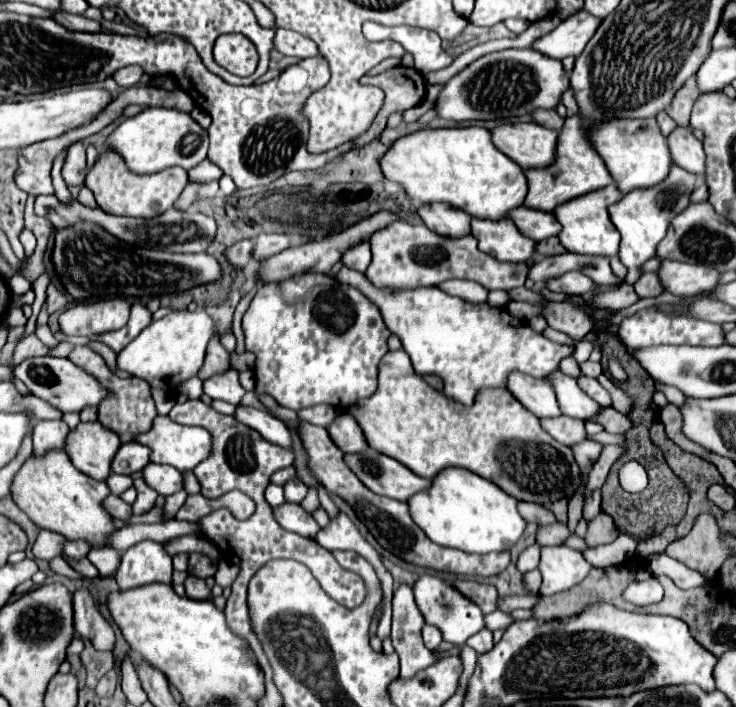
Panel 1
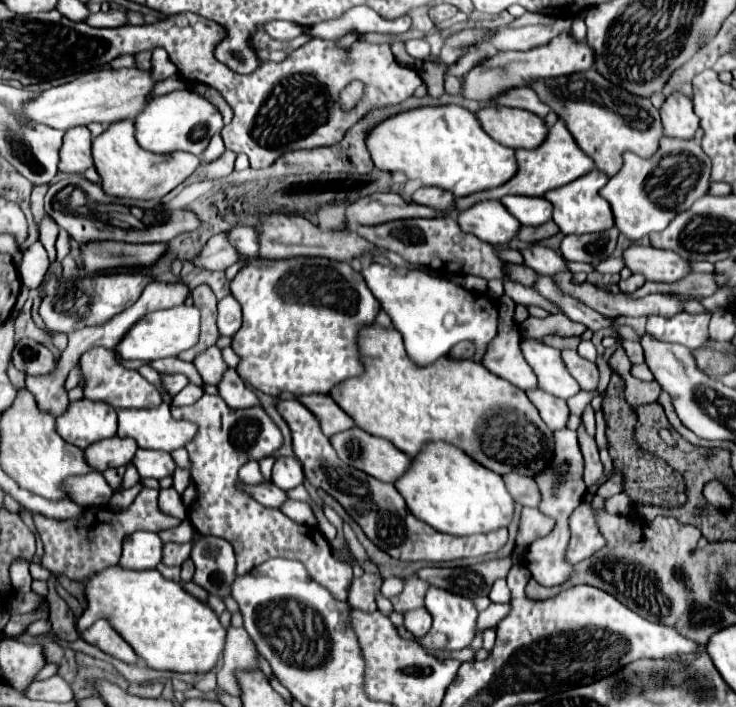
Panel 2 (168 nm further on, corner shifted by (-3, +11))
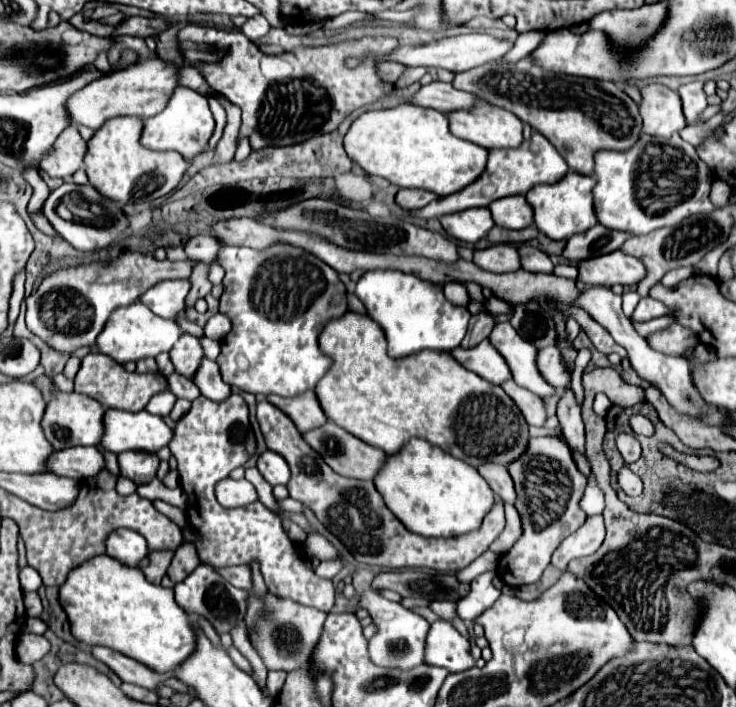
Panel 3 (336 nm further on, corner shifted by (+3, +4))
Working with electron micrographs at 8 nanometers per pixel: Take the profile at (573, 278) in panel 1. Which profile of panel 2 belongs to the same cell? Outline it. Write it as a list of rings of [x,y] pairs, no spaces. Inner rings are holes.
[[[531,245],[527,249],[521,249],[521,255],[523,255],[523,263],[527,267],[531,267],[537,273],[547,275],[547,277],[567,269],[565,261],[559,257],[559,253],[549,247],[543,247],[543,245]]]

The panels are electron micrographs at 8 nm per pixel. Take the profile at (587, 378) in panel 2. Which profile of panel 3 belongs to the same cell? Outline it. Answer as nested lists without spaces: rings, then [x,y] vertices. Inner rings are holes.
[[[555,346],[539,350],[539,372],[551,386],[557,388],[557,398],[561,398],[571,384],[571,370],[567,368],[567,364],[563,364]]]

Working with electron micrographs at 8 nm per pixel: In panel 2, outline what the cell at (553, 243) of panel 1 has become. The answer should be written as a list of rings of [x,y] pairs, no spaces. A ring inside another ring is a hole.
[[[547,221],[545,225],[539,225],[539,227],[525,227],[525,225],[521,225],[519,231],[517,231],[517,239],[523,241],[523,243],[537,243],[541,239],[553,237],[555,233],[559,233],[559,229],[557,229],[557,225],[553,221]]]

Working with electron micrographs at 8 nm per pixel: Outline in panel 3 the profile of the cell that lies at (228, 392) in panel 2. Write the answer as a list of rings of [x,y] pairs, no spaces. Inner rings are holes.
[[[203,358],[193,382],[199,386],[201,394],[213,402],[223,402],[227,400],[227,396],[231,396],[231,386],[223,382],[219,374],[219,366],[213,360]]]

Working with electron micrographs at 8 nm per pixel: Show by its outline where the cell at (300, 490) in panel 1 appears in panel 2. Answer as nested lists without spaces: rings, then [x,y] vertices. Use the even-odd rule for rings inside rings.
[[[275,457],[273,465],[273,479],[279,489],[293,489],[305,481],[301,463],[295,457]]]

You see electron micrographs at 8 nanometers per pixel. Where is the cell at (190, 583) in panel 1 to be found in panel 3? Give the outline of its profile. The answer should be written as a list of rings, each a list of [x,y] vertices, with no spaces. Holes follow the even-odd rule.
[[[181,544],[181,546],[175,550],[175,556],[173,556],[173,562],[171,562],[169,570],[167,570],[167,576],[177,584],[177,582],[185,580],[199,562],[201,562],[201,560],[199,560],[199,556],[197,556],[195,546],[191,546],[191,544]]]

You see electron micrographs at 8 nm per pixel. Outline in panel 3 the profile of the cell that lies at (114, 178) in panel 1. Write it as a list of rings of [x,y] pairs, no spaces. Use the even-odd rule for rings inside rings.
[[[119,116],[115,120],[107,120],[103,128],[95,132],[95,136],[87,142],[85,154],[85,170],[89,176],[89,184],[109,200],[119,204],[137,204],[151,202],[161,196],[167,196],[175,190],[189,168],[189,162],[179,156],[179,152],[153,152],[145,150],[139,144],[143,122],[135,116]]]

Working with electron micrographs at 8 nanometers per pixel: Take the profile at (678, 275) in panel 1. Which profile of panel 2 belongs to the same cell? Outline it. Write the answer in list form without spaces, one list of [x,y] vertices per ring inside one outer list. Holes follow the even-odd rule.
[[[629,245],[623,251],[623,263],[631,269],[631,273],[639,273],[647,281],[671,283],[689,273],[687,261],[677,257],[677,253],[661,251],[649,245]]]

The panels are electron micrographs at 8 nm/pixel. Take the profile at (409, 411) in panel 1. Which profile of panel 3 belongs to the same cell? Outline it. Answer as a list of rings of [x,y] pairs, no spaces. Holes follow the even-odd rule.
[[[347,312],[347,316],[331,320],[331,324],[327,324],[319,336],[319,346],[335,360],[331,370],[319,380],[315,388],[319,404],[323,400],[323,412],[337,426],[365,440],[367,444],[385,450],[389,456],[397,454],[401,446],[415,436],[431,442],[433,446],[439,446],[445,452],[459,454],[459,460],[471,464],[473,468],[489,462],[507,466],[511,460],[517,460],[523,452],[527,452],[529,428],[517,404],[503,392],[501,386],[495,386],[475,372],[469,372],[451,354],[427,350],[415,356],[405,356],[403,360],[389,358],[387,340],[379,324],[357,312]]]

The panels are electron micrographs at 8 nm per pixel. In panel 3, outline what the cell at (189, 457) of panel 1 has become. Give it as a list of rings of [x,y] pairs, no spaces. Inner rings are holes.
[[[107,410],[105,418],[105,434],[101,438],[101,446],[113,454],[125,450],[141,450],[141,452],[157,452],[163,446],[169,446],[173,440],[173,430],[165,424],[161,416],[141,412],[123,412],[123,410]]]

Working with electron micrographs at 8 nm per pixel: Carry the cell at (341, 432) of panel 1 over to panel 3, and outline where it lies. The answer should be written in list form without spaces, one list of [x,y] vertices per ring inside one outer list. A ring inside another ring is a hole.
[[[305,392],[303,396],[295,396],[295,398],[283,398],[283,396],[267,396],[267,400],[277,406],[279,410],[283,410],[299,428],[299,432],[309,432],[311,428],[319,428],[327,422],[327,416],[323,412],[323,408],[319,406],[319,400],[315,396],[315,392]]]

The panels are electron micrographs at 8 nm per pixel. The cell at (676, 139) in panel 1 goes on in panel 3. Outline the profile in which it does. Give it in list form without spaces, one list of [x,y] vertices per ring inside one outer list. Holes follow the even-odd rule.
[[[649,84],[641,90],[641,94],[643,102],[639,106],[639,112],[643,118],[645,134],[671,136],[687,126],[677,92],[661,84]]]

